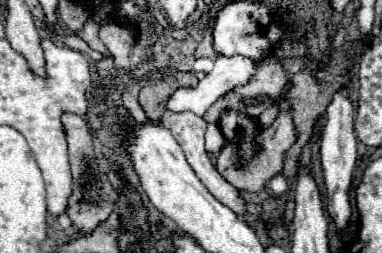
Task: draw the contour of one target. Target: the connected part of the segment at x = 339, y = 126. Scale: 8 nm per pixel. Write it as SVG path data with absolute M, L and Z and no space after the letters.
M341 90L333 96L327 114L325 114L325 130L321 134L321 164L323 164L323 178L327 186L327 212L333 218L337 232L343 232L349 226L351 220L351 182L353 182L353 172L355 172L355 162L357 162L357 140L353 132L353 106L349 100L349 92Z

